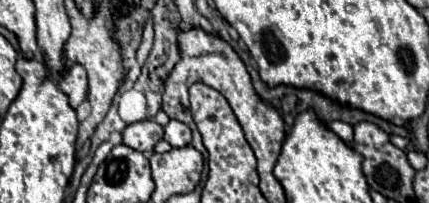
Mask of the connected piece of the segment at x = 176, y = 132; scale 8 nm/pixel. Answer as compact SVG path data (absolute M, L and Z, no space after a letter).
M175 119L169 121L169 125L165 127L165 137L163 137L171 147L183 147L191 143L191 131L185 123L179 123Z

